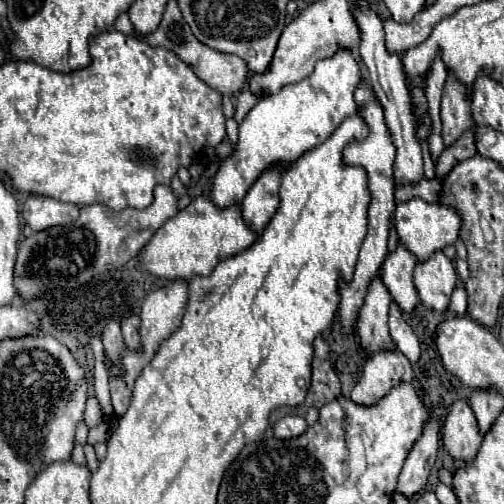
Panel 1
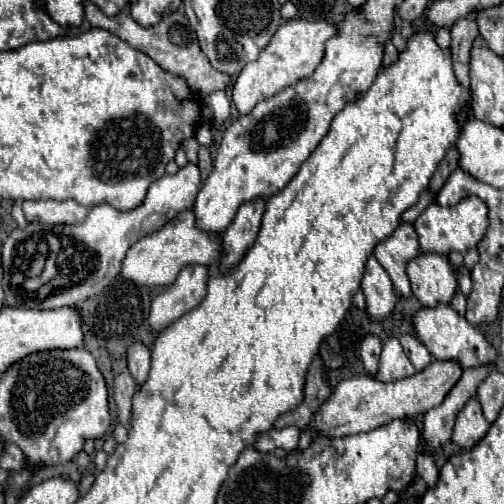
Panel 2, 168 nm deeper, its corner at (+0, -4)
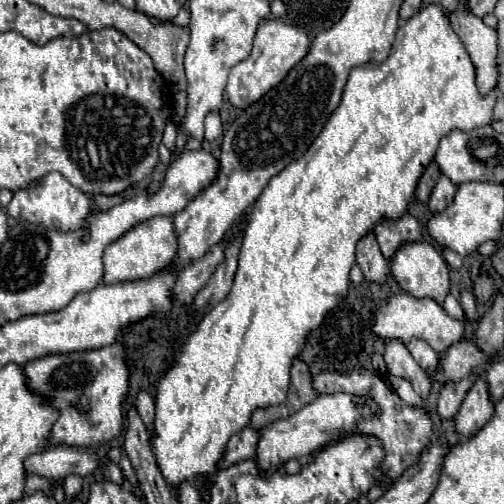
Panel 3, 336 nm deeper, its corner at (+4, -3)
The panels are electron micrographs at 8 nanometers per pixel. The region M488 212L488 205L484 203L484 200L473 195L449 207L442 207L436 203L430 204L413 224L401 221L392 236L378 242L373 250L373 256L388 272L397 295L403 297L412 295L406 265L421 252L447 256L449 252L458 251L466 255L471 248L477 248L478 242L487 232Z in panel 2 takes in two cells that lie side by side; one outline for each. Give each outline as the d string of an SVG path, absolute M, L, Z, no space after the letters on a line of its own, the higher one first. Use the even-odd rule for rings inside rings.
M476 195L463 198L458 204L449 207L430 204L413 223L419 237L420 251L443 256L458 251L466 255L471 248L477 248L478 242L484 238L489 225L488 212L488 205Z
M401 221L392 236L376 244L373 256L388 272L397 295L403 297L412 295L406 265L420 253L419 237L414 225L404 221Z

